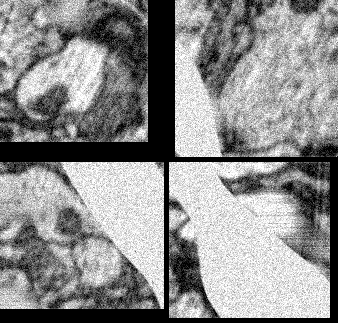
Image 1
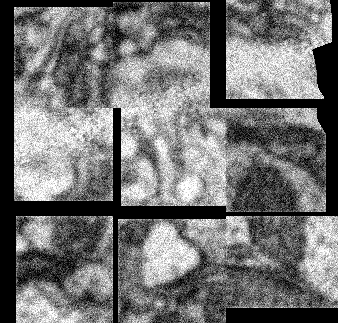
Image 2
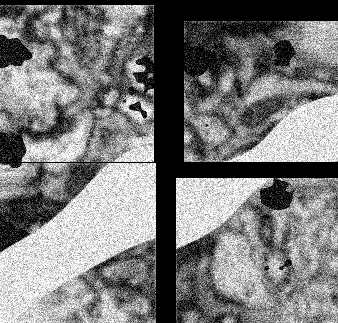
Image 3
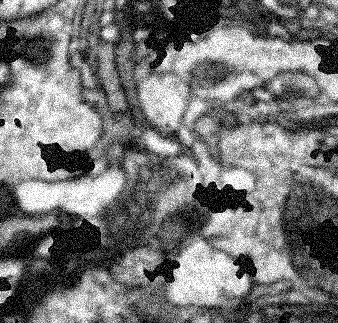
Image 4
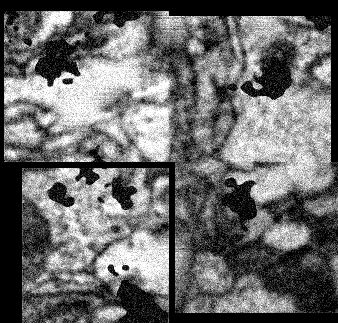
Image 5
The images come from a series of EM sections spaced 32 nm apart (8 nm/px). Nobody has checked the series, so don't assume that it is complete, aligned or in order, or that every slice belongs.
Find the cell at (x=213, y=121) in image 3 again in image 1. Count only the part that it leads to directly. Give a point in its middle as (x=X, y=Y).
(x=99, y=258)

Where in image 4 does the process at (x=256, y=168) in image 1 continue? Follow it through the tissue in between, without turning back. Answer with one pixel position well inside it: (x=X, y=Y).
(x=84, y=197)

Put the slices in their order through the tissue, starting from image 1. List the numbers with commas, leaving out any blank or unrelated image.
1, 5, 4, 2, 3

